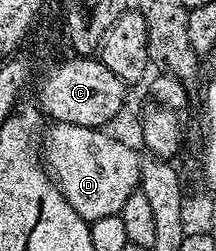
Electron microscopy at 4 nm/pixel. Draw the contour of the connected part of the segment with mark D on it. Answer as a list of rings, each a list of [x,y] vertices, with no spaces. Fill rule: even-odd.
[[[59,122],[49,127],[42,137],[42,159],[72,209],[90,224],[120,215],[127,198],[138,189],[141,181],[140,153],[102,129]]]

